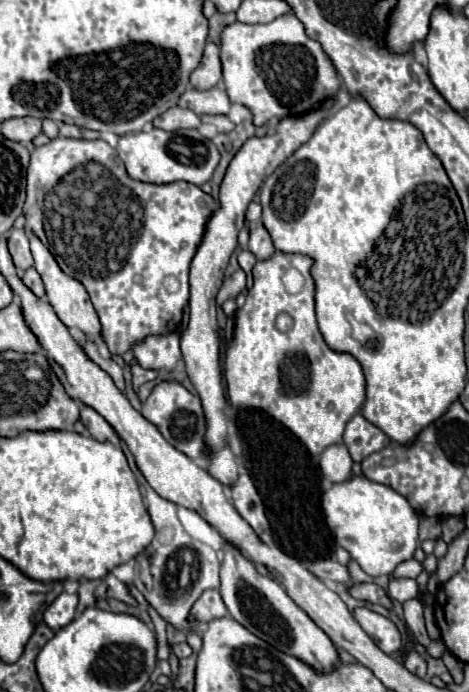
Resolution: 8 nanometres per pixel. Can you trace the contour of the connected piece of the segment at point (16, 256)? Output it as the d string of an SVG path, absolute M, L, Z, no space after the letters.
M16 228L10 230L8 250L18 272L24 272L26 268L34 266L34 260L30 256L30 242L26 240L26 230L16 230Z

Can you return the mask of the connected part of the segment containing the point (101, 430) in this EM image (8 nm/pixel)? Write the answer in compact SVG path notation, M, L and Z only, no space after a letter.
M82 406L80 408L80 420L82 424L88 428L88 432L96 438L96 440L112 440L114 438L114 430L112 426L90 406Z

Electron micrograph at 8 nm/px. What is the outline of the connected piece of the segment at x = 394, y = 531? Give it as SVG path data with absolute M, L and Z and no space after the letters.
M354 476L352 480L334 484L322 496L322 508L336 542L346 548L360 568L370 576L390 574L400 562L410 560L420 544L418 514L408 500L392 488L364 476Z

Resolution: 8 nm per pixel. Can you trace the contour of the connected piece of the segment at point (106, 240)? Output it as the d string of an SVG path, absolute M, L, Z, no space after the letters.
M56 136L54 140L50 140L48 144L34 148L32 156L30 156L30 166L28 166L28 186L26 186L26 206L24 206L24 216L26 216L26 228L30 228L30 232L34 232L46 246L48 250L54 254L56 262L60 264L60 268L72 276L74 280L82 282L82 286L86 288L90 302L94 304L94 310L100 318L100 338L102 342L108 346L112 356L122 356L124 352L128 352L130 348L134 348L136 344L144 342L148 336L152 334L172 334L178 330L180 322L182 322L182 314L184 314L184 306L188 306L188 298L190 298L190 284L188 284L188 274L190 274L190 262L202 242L202 236L206 232L206 224L210 220L210 216L214 214L214 210L218 208L218 202L212 198L212 194L202 192L200 186L178 180L178 182L170 182L170 184L144 184L138 180L132 180L122 164L122 160L118 158L116 150L112 146L108 146L104 140L74 140L74 138L64 138L64 136Z

